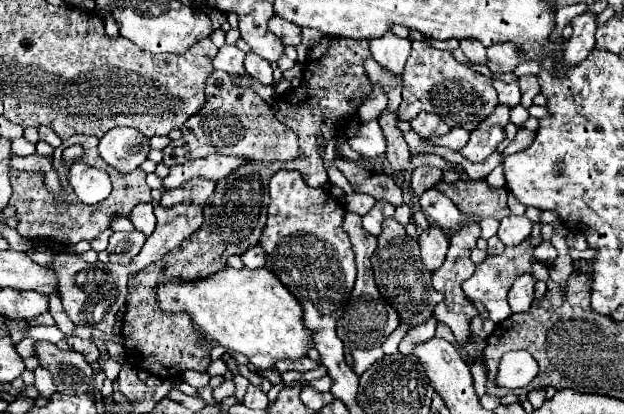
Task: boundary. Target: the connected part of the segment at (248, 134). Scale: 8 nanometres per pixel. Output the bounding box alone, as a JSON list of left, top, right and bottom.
[163,70,299,166]

